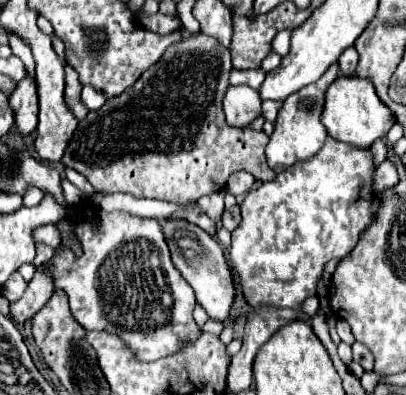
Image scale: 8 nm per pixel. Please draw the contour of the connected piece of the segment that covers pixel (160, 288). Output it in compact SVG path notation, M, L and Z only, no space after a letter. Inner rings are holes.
M87 205L79 207L77 213L75 209L71 209L71 221L75 223L75 233L83 245L83 255L75 257L69 247L61 245L49 263L55 287L63 289L69 295L71 313L83 325L83 329L109 331L117 335L131 349L137 361L161 359L181 349L181 343L193 341L199 335L199 327L193 319L193 307L195 307L193 289L173 267L159 221L133 217L123 211L93 213L93 207ZM93 215L99 217L101 221L99 231L93 231L93 227L87 223L87 219L91 219Z

